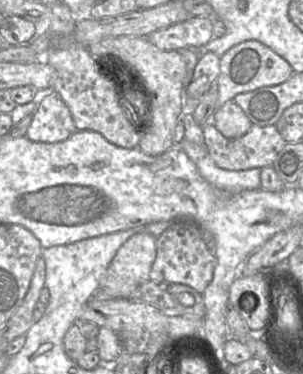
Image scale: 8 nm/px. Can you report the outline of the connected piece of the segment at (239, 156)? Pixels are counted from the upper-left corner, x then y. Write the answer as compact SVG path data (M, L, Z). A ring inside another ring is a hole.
M208 123L201 127L204 135L204 143L210 156L218 167L226 170L239 171L272 166L279 152L287 143L275 125L261 127L252 124L247 133L234 139L224 137L213 123Z

